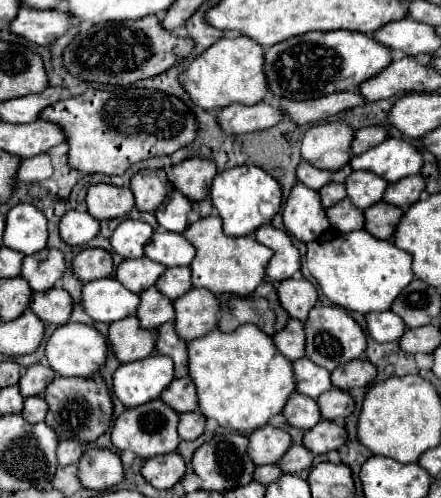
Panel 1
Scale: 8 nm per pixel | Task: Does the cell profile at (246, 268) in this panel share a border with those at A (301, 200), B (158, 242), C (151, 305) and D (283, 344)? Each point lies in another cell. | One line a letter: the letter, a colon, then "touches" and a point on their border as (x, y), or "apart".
A: apart
B: touches (192, 244)
C: apart
D: apart

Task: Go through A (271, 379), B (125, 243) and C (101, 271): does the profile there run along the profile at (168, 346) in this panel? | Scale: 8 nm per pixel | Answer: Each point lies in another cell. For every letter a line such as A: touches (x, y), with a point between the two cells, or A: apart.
A: touches (188, 358)
B: apart
C: apart

